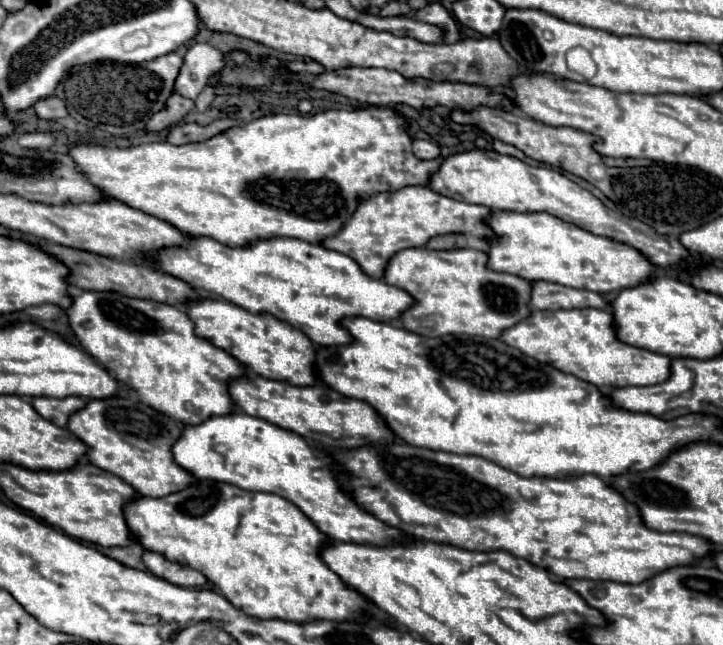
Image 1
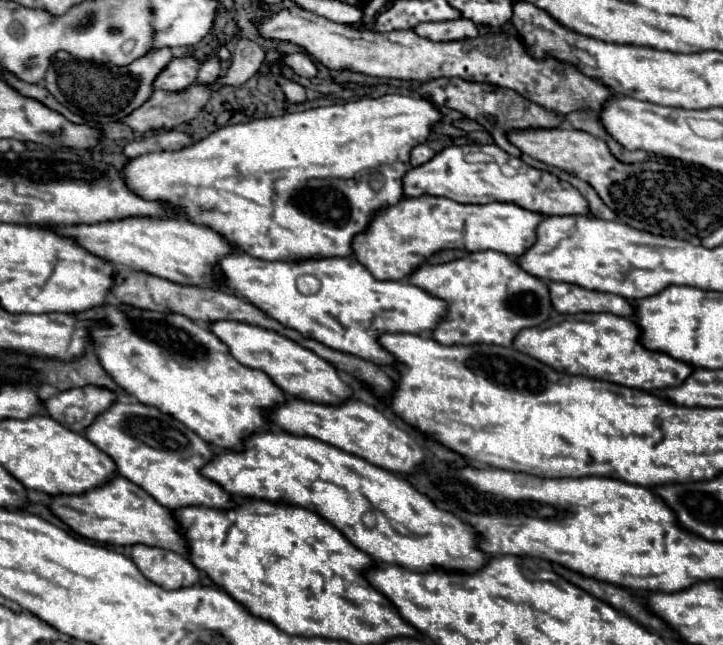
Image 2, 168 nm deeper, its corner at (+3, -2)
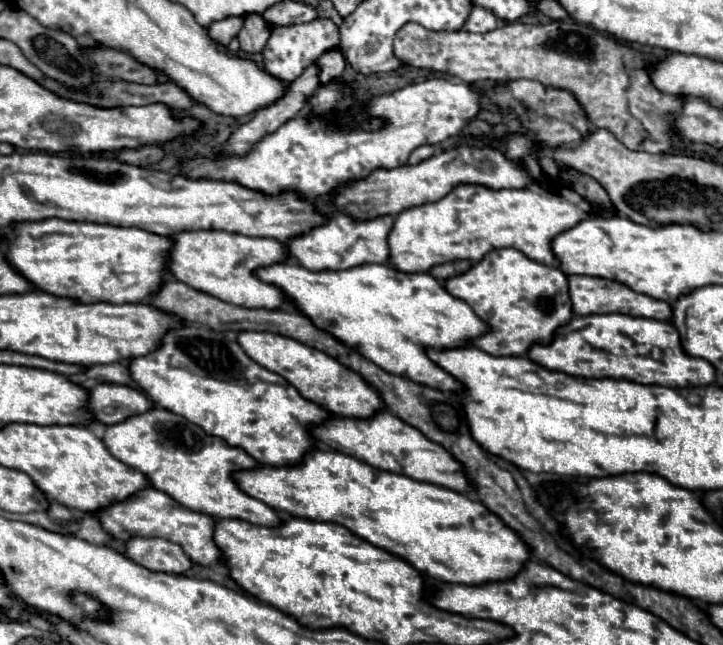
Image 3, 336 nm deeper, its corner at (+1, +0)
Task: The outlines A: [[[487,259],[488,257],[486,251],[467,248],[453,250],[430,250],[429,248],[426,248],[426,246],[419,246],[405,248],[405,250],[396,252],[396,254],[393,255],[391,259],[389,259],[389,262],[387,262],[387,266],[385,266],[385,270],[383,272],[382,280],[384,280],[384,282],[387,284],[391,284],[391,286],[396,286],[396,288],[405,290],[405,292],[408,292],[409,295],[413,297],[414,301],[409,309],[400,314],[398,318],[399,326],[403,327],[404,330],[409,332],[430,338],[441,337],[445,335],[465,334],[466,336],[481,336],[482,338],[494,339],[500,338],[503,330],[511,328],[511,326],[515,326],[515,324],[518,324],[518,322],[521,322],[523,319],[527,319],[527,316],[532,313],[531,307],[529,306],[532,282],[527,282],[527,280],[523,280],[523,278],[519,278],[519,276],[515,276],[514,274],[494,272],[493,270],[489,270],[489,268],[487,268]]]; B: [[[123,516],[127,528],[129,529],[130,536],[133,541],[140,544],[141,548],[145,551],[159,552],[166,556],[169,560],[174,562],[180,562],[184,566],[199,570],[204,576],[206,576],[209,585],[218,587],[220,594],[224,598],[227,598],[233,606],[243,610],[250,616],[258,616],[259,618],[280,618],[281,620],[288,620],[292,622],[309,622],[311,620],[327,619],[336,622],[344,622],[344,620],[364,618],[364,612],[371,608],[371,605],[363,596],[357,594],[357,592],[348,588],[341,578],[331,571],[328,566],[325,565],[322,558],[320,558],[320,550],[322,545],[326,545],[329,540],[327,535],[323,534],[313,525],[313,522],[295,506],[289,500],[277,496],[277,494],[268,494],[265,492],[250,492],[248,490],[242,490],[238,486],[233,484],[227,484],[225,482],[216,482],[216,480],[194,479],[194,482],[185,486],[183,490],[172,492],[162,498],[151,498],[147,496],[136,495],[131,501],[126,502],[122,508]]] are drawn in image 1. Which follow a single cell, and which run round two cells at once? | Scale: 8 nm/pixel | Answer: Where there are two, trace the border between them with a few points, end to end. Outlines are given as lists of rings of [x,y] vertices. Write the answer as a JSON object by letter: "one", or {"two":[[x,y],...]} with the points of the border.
{"A":"one","B":"one"}

